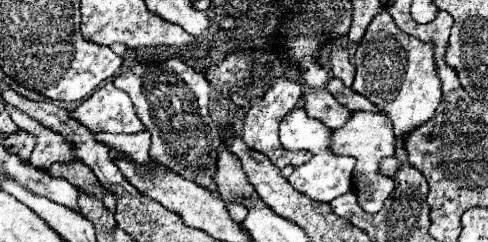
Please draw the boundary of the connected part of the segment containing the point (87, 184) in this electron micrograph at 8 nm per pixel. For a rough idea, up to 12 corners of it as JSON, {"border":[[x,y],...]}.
{"border":[[57,162],[53,176],[69,180],[97,196],[111,212],[113,196],[99,184],[93,170],[81,162]]}

